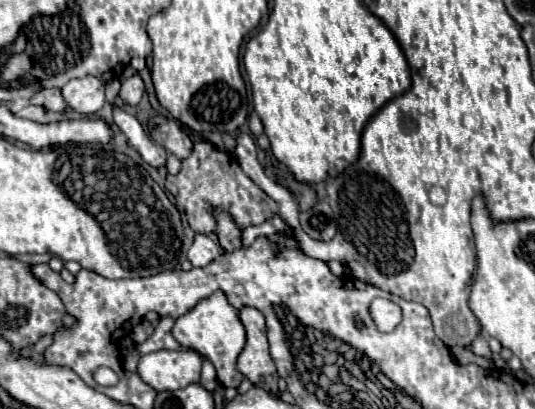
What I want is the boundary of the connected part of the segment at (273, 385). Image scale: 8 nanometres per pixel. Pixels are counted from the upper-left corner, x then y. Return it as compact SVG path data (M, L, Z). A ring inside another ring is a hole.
M244 307L238 317L246 329L246 345L238 357L238 371L252 385L268 393L278 393L278 371L268 353L264 315L254 307Z

